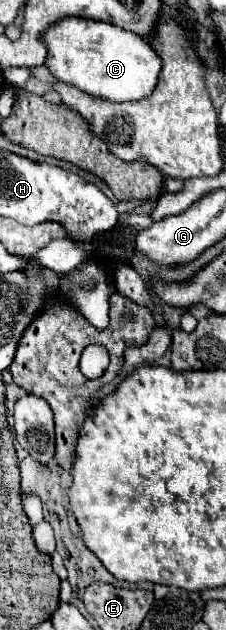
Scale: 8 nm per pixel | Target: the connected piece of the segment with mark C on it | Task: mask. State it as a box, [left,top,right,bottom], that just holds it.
[43,18,163,102]

